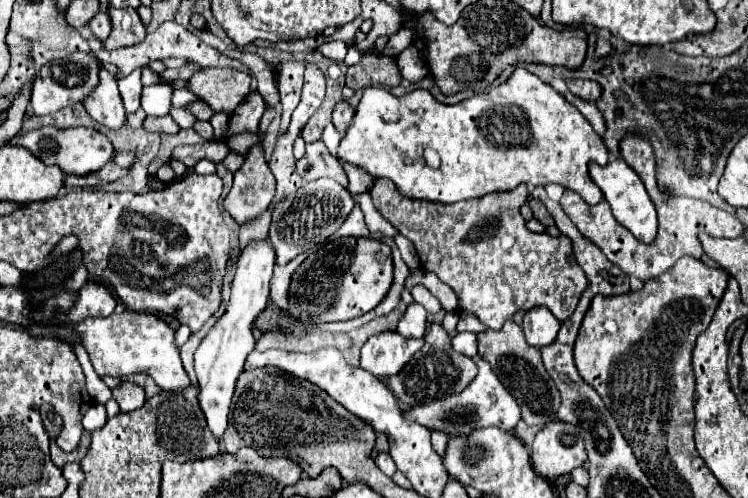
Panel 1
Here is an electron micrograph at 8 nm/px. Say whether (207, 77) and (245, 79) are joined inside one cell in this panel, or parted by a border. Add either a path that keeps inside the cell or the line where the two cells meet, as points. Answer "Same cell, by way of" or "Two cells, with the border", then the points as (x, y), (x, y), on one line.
Same cell, by way of (231, 86)

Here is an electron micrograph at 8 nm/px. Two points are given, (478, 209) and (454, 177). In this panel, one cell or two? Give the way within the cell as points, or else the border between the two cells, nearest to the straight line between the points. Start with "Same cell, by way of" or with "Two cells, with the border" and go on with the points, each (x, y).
Two cells, with the border (403, 194), (412, 200), (429, 200), (433, 203), (452, 205), (460, 203), (462, 200), (480, 199), (488, 194), (510, 191), (523, 183), (528, 187)

